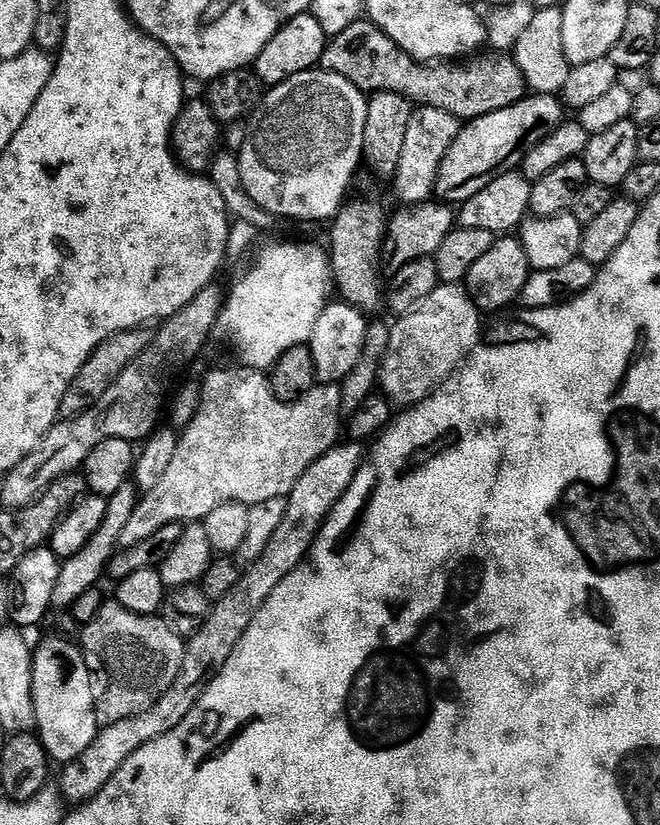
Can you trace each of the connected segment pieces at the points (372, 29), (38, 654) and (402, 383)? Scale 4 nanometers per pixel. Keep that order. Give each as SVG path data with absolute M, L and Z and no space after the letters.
M359 18L348 29L329 39L328 49L322 54L319 67L326 72L342 74L342 78L346 78L346 82L350 82L365 94L398 92L407 100L411 100L413 105L446 110L446 114L454 114L462 122L477 120L486 114L494 114L494 110L506 110L524 99L526 85L523 74L512 58L507 58L507 60L475 60L468 62L473 62L473 64L440 62L435 66L428 62L415 60L413 56L403 52L377 24L373 24L367 18Z
M52 634L49 640L35 645L32 658L32 697L36 711L36 732L49 757L57 765L77 760L94 742L98 731L96 722L97 689L92 689L92 672L85 653L76 644L59 641Z
M441 284L434 290L434 294L425 298L416 309L403 313L397 319L400 321L391 325L390 342L384 352L384 361L380 364L379 391L396 406L415 406L423 402L456 375L460 365L468 359L469 352L482 336L480 319L482 313L468 295L467 287L459 284Z

